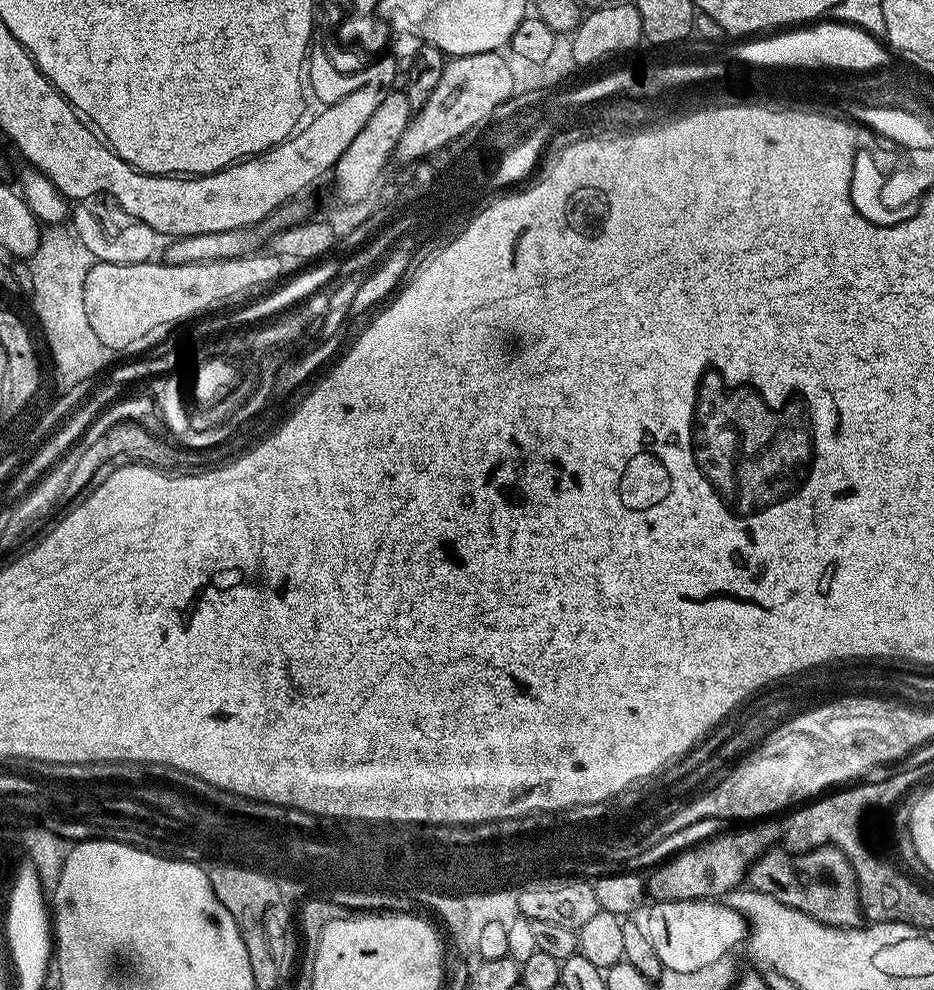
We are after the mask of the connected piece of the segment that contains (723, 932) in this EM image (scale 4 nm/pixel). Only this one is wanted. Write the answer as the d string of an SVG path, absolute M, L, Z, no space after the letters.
M716 898L661 900L651 906L646 931L662 966L669 973L701 970L721 956L735 953L735 948L745 943L750 932L744 916Z

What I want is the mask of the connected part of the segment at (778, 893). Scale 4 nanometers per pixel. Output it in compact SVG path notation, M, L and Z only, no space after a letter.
M776 846L754 861L747 883L770 898L778 898L794 910L802 910L835 928L858 928L862 924L860 877L843 849L835 846L813 848L799 854Z

